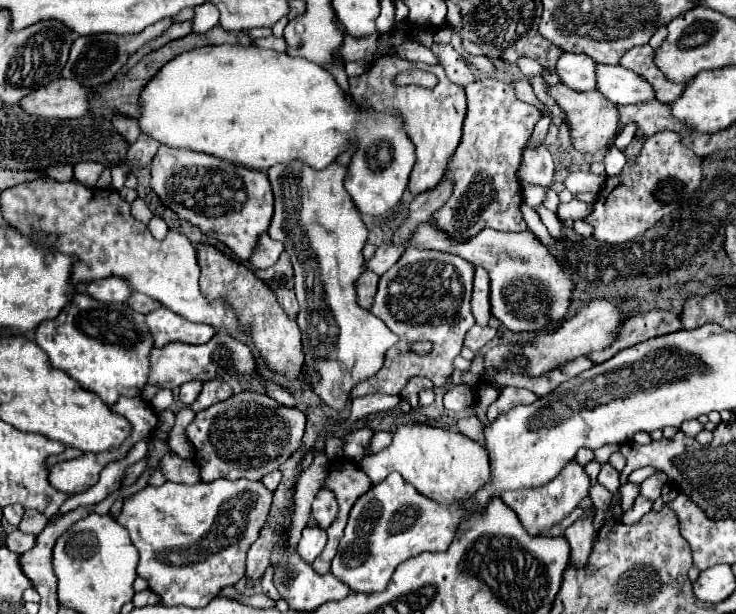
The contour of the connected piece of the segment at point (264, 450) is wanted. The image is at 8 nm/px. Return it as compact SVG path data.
M241 391L195 415L187 427L187 437L195 447L195 461L205 483L215 479L253 479L275 471L293 451L299 449L305 433L305 415L295 407L285 407L265 393Z

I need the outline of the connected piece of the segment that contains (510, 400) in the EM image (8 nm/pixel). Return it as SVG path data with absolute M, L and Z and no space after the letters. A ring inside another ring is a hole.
M503 387L499 391L499 399L495 403L489 405L487 409L487 419L493 421L497 419L497 415L501 413L509 413L513 407L517 405L529 405L529 403L535 403L539 397L529 391L529 389L519 389L519 387Z

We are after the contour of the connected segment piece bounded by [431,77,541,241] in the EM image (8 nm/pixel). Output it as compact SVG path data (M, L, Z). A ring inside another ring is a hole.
M479 79L465 87L467 117L463 123L461 143L447 169L455 179L455 189L449 201L431 217L435 225L457 241L471 239L481 229L491 227L497 231L525 231L527 225L519 211L522 195L516 178L521 151L529 141L541 111L515 97L513 85L499 79ZM513 177L517 187L513 189ZM517 191L517 193L515 193Z

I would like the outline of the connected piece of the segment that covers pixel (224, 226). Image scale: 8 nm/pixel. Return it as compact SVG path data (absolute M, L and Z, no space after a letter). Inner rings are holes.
M161 145L151 163L151 187L181 219L197 225L203 233L215 233L253 269L249 259L273 217L273 191L265 173L237 167L205 153Z

